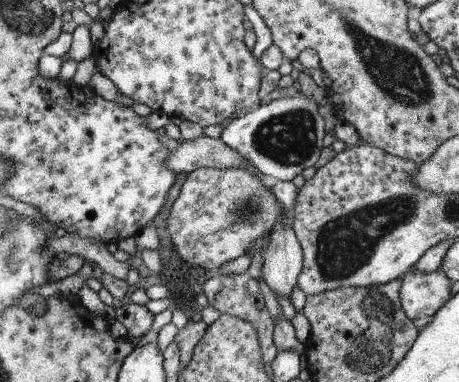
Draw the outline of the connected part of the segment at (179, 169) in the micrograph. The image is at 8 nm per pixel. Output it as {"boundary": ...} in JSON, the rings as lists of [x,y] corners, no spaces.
{"boundary":[[[199,136],[192,140],[184,140],[176,149],[168,152],[164,165],[174,173],[190,173],[198,168],[242,169],[252,177],[260,177],[262,173],[248,165],[236,151],[226,147],[219,138]]]}

